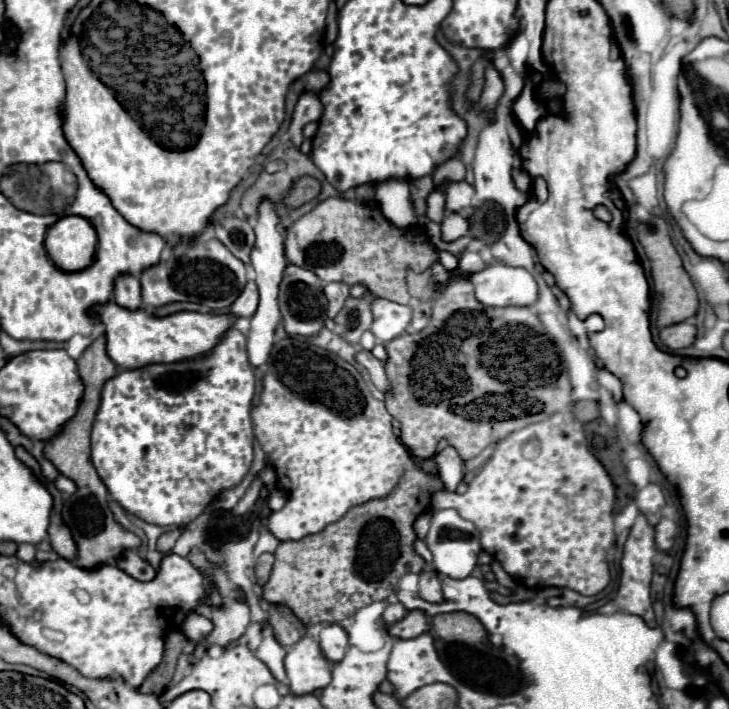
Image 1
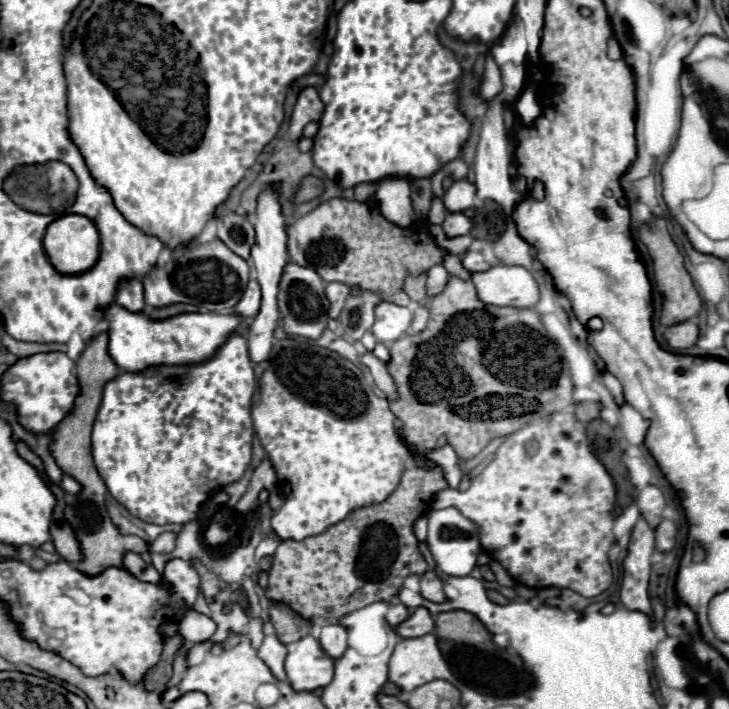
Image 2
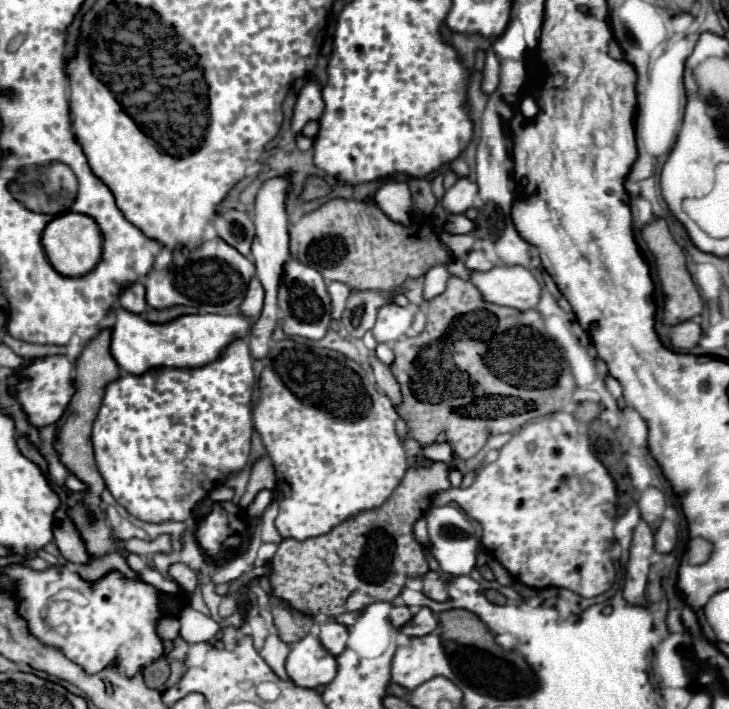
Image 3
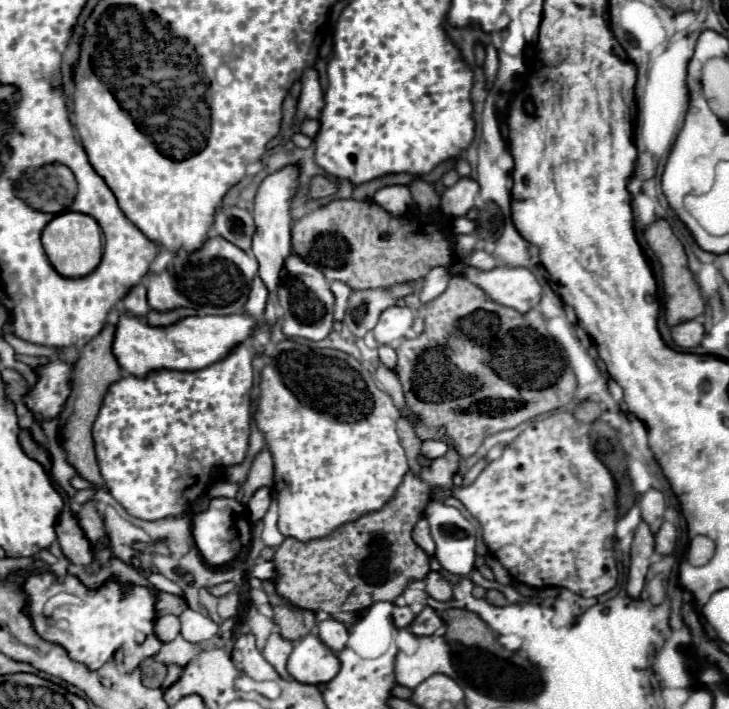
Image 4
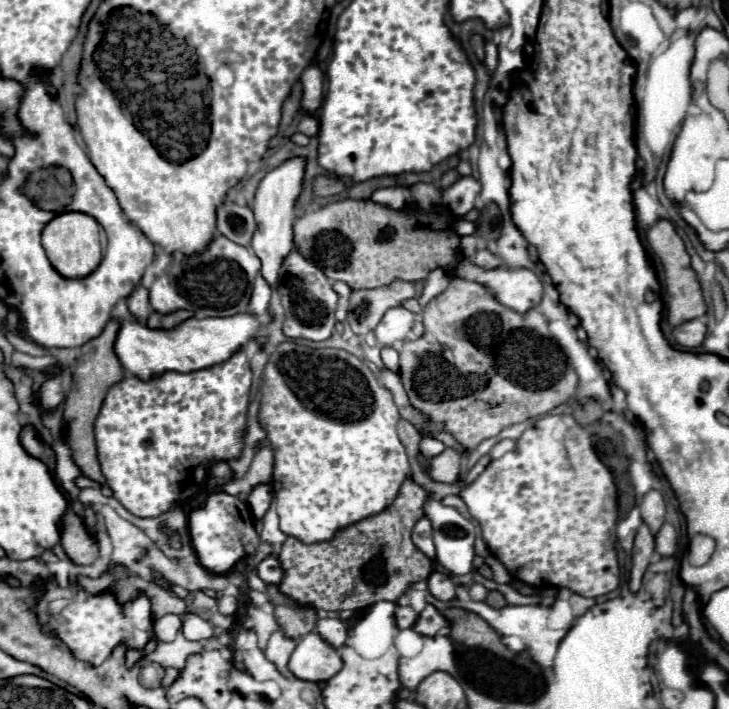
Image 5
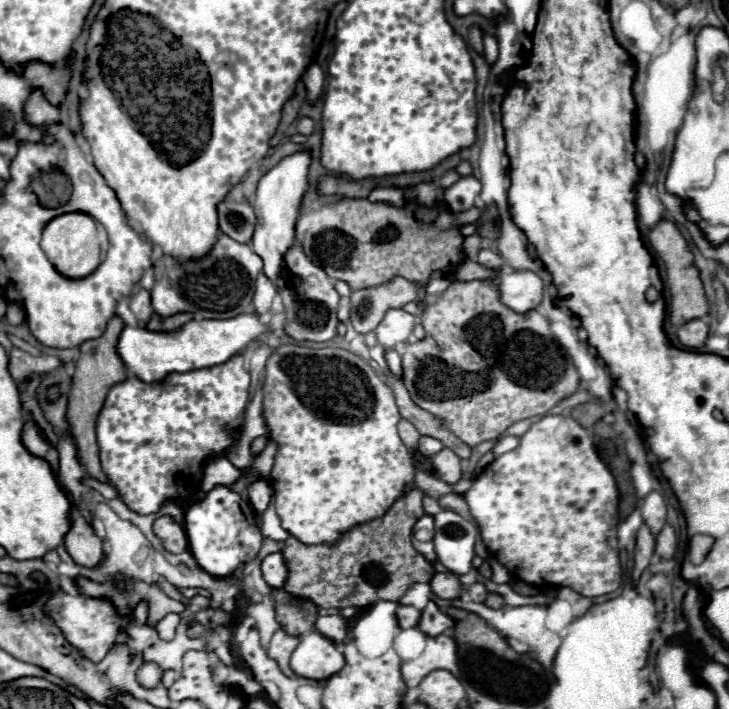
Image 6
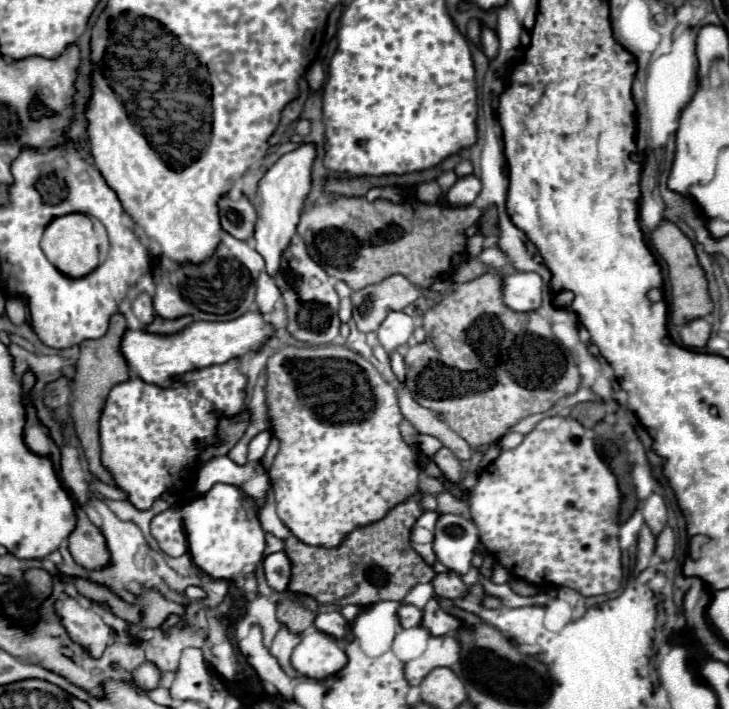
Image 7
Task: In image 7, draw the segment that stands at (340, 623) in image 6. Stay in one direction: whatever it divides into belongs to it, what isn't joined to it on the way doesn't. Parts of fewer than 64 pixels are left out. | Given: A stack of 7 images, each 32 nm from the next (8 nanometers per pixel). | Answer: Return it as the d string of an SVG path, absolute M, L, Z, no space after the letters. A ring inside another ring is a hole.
M338 610L318 614L314 620L314 626L322 632L328 632L330 636L336 636L336 638L342 638L346 632L346 620Z

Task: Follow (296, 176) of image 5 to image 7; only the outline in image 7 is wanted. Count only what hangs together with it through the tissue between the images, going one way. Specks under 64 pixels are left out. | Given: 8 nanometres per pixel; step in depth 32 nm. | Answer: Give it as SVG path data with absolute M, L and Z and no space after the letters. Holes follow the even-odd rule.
M302 144L296 150L284 154L278 158L278 162L264 174L264 178L258 184L258 192L254 198L258 222L256 222L256 250L266 260L268 274L276 274L280 268L280 256L284 248L292 242L292 236L296 234L296 226L300 220L300 212L304 208L304 200L310 194L312 186L312 164L316 158L316 144Z

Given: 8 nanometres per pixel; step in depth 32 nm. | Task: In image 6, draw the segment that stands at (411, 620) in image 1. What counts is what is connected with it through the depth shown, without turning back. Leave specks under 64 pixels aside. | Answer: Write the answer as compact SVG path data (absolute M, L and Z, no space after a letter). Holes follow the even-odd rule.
M432 600L428 602L428 606L422 610L422 618L420 618L420 624L418 628L422 632L426 632L428 636L438 636L438 634L444 634L448 630L454 628L454 620L444 614Z

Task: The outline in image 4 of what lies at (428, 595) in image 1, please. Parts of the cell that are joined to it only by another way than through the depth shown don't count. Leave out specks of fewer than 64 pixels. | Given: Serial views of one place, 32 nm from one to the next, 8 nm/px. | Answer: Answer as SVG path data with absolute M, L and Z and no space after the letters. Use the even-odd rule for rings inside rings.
M430 572L424 582L426 582L426 592L434 600L450 600L452 598L452 584L440 572Z

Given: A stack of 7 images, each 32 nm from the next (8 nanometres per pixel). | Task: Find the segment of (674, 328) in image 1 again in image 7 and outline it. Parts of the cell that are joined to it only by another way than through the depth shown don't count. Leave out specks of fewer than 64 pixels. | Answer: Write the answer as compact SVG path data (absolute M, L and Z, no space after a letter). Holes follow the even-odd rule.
M698 318L698 320L692 320L686 326L682 326L680 338L682 338L682 344L688 348L702 348L702 346L706 346L710 332L712 332L712 324L704 318Z

